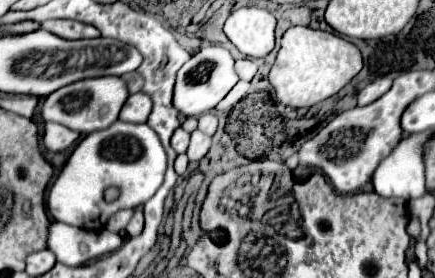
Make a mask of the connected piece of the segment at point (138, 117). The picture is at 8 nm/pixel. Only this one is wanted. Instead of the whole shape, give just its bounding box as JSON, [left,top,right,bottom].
[119,92,151,124]

